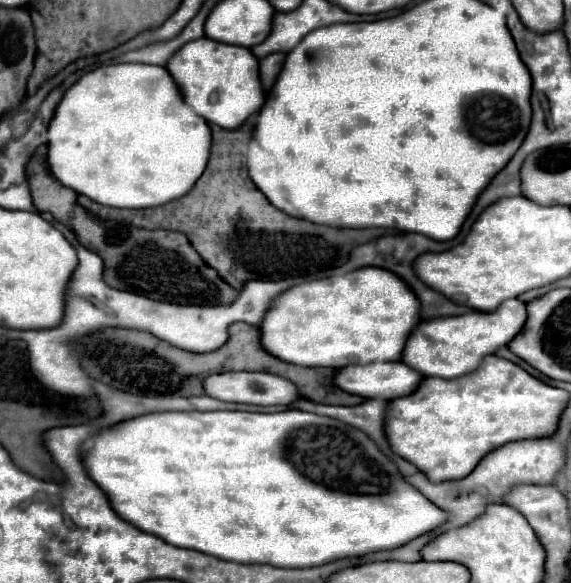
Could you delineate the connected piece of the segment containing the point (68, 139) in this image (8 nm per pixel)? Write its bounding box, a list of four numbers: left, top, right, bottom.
[49,64,211,208]

